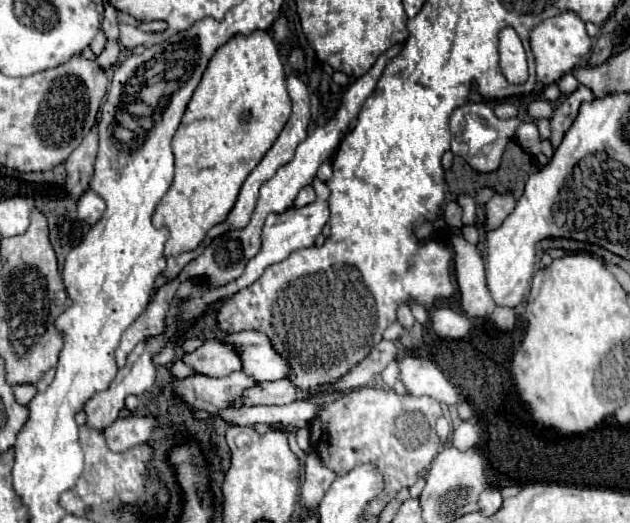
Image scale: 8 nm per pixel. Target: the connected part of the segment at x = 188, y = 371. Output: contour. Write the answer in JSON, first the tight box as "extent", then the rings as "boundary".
{"extent":[171,361,197,379],"boundary":[[[175,361],[173,367],[171,367],[171,373],[173,373],[175,377],[179,377],[179,379],[187,379],[187,377],[197,375],[197,371],[195,371],[193,367],[187,367],[183,361]]]}

